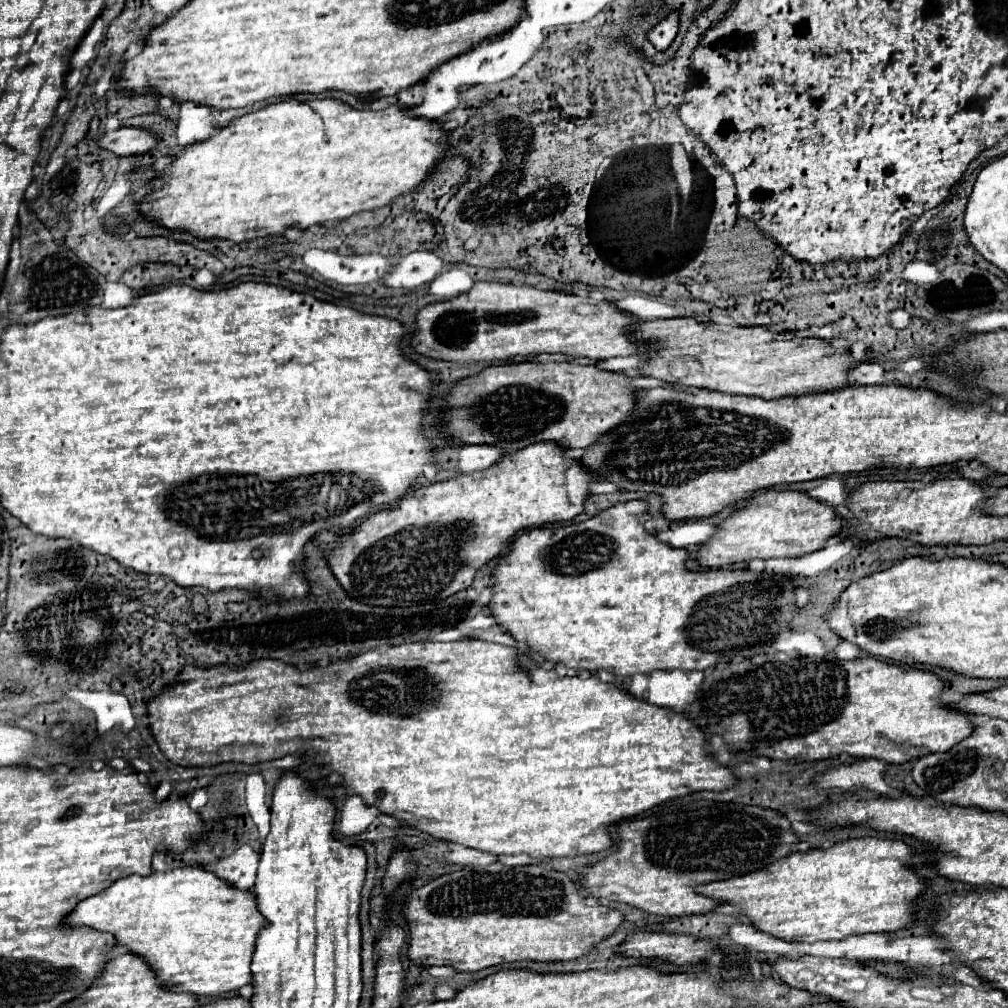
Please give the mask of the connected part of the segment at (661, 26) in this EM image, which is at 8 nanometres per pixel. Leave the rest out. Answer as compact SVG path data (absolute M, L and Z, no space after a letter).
M672 13L668 15L664 21L660 21L650 33L648 33L648 39L652 41L652 45L658 49L658 51L664 51L676 37L676 31L678 31L678 15Z

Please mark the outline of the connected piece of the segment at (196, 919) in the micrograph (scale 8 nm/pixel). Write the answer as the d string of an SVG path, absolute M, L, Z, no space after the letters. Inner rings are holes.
M182 867L166 873L152 873L148 877L122 877L106 891L78 903L70 913L68 923L74 923L76 927L88 925L98 931L112 933L118 939L118 945L126 945L136 955L144 957L154 971L158 971L162 987L166 985L172 991L186 991L208 997L220 997L252 983L250 963L256 937L260 935L262 927L266 927L266 919L258 911L256 895L252 891L236 889L228 881L202 867Z

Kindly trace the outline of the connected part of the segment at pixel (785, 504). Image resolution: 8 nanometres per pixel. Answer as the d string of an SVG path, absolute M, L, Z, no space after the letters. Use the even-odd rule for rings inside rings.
M762 491L746 501L730 519L720 525L720 531L710 537L700 553L698 563L702 567L726 567L732 563L748 563L756 557L802 557L818 551L824 543L838 535L842 529L842 517L832 505L826 505L804 491Z

